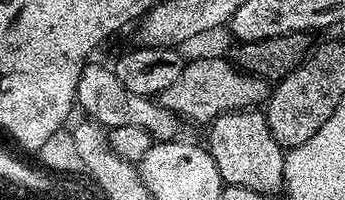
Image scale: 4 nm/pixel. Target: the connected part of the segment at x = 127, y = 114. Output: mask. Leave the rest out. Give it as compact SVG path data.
M96 61L86 63L79 77L77 99L83 104L85 113L92 115L102 123L110 123L114 127L136 125L138 129L147 129L147 133L157 141L169 141L176 136L173 134L177 131L177 123L179 124L178 116L166 107L162 107L160 102L154 101L148 95L131 93L131 89L127 89L123 81L119 81L112 66L104 67L103 64L96 63Z

